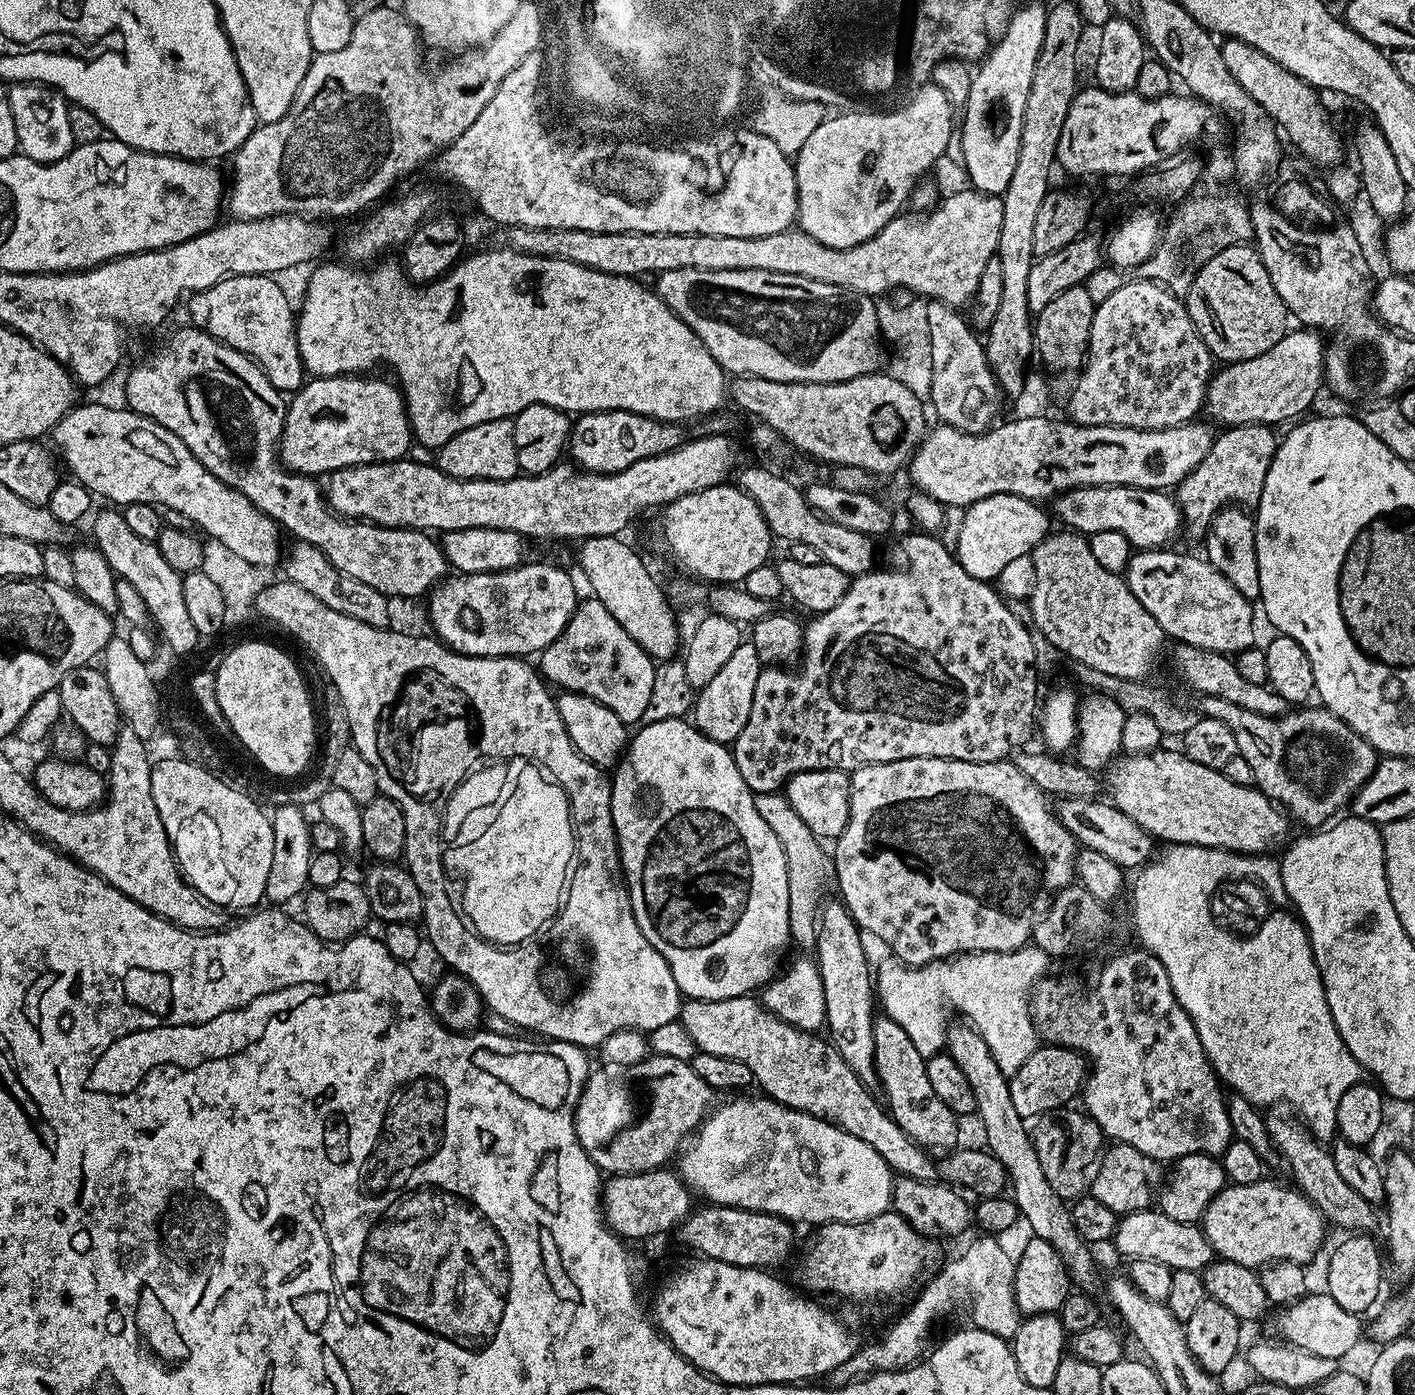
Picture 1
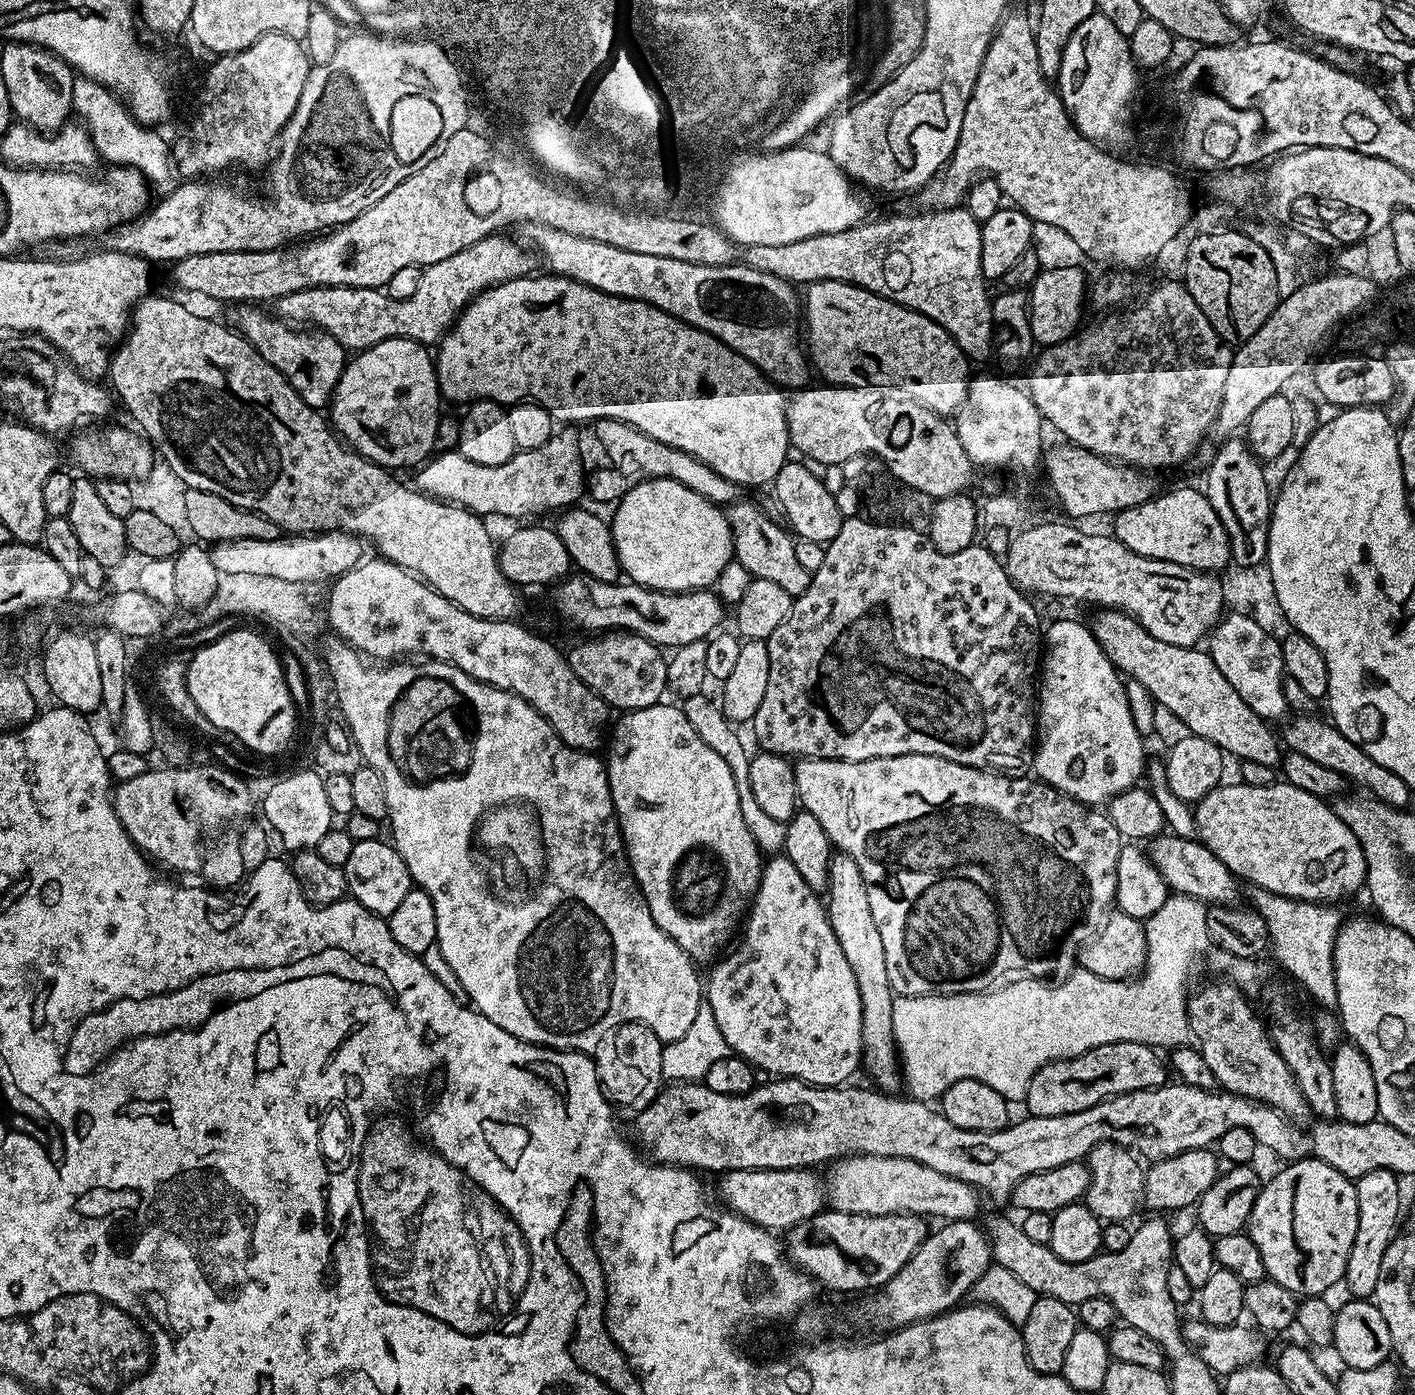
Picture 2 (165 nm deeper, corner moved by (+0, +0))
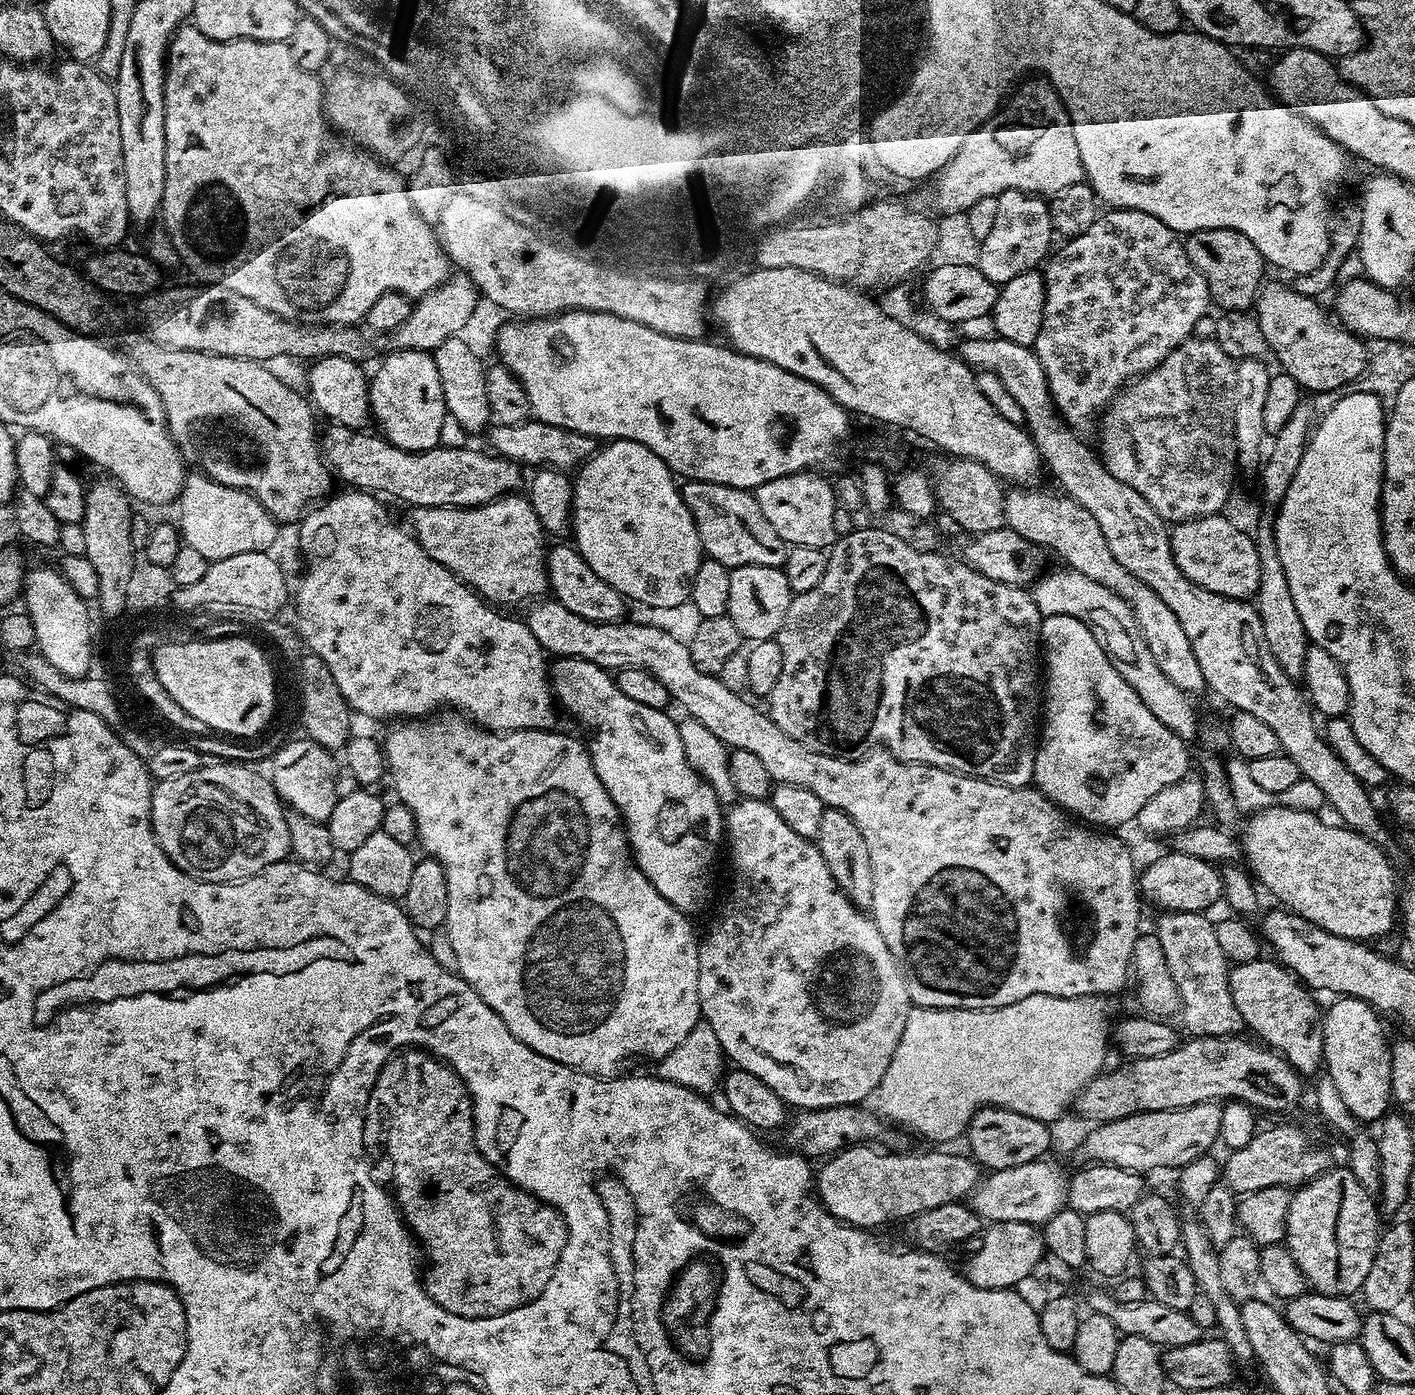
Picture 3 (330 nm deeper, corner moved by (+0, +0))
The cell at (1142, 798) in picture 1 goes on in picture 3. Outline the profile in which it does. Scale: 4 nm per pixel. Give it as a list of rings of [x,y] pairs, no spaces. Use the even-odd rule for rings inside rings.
[[[1264,808],[1261,812],[1251,813],[1247,817],[1248,820],[1244,824],[1244,836],[1242,835],[1242,856],[1246,861],[1247,867],[1250,869],[1251,875],[1258,881],[1259,887],[1276,899],[1287,911],[1296,912],[1302,918],[1306,918],[1310,922],[1314,922],[1318,926],[1322,926],[1322,930],[1326,930],[1330,934],[1338,934],[1345,936],[1351,940],[1361,942],[1372,942],[1375,936],[1384,936],[1395,925],[1398,920],[1398,872],[1392,869],[1392,864],[1387,860],[1385,849],[1380,848],[1376,844],[1370,843],[1364,836],[1360,836],[1357,832],[1353,832],[1351,828],[1345,828],[1339,823],[1327,824],[1321,817],[1314,812],[1303,812],[1302,810],[1294,810],[1293,808]]]

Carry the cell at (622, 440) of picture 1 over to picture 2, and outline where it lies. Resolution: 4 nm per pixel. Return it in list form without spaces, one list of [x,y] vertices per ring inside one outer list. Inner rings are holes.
[[[572,426],[561,428],[564,429],[552,435],[546,446],[525,452],[517,450],[510,462],[502,462],[502,466],[478,466],[478,462],[470,462],[459,450],[433,455],[415,473],[414,487],[433,500],[456,504],[481,518],[509,516],[520,520],[523,516],[567,510],[581,503],[580,495],[583,497],[586,492],[586,473],[577,430]]]

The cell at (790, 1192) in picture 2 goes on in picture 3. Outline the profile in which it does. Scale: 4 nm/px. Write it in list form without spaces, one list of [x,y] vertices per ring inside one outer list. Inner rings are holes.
[[[864,1142],[842,1148],[831,1158],[825,1159],[823,1163],[821,1163],[824,1165],[818,1168],[814,1176],[814,1191],[820,1203],[824,1205],[825,1210],[836,1220],[842,1221],[843,1224],[850,1224],[853,1228],[876,1230],[879,1224],[892,1224],[895,1220],[904,1220],[904,1222],[911,1221],[912,1217],[922,1214],[926,1210],[934,1210],[934,1206],[946,1206],[947,1204],[954,1204],[971,1197],[972,1191],[982,1179],[982,1169],[980,1165],[968,1154],[959,1156],[956,1152],[904,1152],[905,1150],[883,1150],[884,1152],[875,1152],[872,1148],[875,1147],[869,1146]]]

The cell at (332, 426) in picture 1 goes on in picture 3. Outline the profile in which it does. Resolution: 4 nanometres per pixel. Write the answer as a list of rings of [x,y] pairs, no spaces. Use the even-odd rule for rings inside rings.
[[[396,350],[380,364],[380,369],[370,376],[368,385],[368,401],[372,411],[371,419],[377,424],[379,435],[383,436],[394,446],[398,446],[407,452],[428,452],[431,448],[440,444],[442,434],[442,422],[446,415],[444,395],[442,394],[442,382],[438,378],[438,366],[435,355],[427,352],[410,352]]]

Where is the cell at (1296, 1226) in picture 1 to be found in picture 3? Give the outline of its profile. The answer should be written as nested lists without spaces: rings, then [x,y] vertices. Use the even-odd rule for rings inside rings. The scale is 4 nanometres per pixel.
[[[1333,1166],[1292,1192],[1284,1240],[1290,1254],[1294,1254],[1294,1262],[1298,1262],[1298,1270],[1302,1270],[1302,1274],[1315,1291],[1327,1296],[1346,1297],[1351,1297],[1352,1292],[1356,1294],[1361,1291],[1366,1276],[1370,1273],[1370,1266],[1373,1265],[1376,1244],[1382,1233],[1379,1215],[1381,1216],[1381,1213],[1373,1193],[1368,1192],[1366,1186],[1362,1186],[1347,1166]]]

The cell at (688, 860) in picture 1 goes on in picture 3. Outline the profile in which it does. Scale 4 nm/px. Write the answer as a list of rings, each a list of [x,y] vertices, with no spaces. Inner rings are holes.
[[[569,656],[553,659],[550,664],[550,677],[559,707],[561,709],[564,707],[584,727],[584,732],[588,735],[586,747],[592,755],[594,770],[602,782],[602,786],[606,786],[606,794],[610,794],[610,798],[616,803],[616,808],[620,811],[620,819],[626,829],[628,847],[631,851],[632,859],[640,867],[642,874],[654,886],[654,890],[658,890],[658,894],[662,894],[662,898],[666,898],[666,902],[670,902],[679,912],[692,914],[692,911],[703,902],[704,895],[708,892],[708,879],[712,876],[712,863],[716,860],[716,847],[719,844],[721,847],[722,841],[726,836],[726,812],[720,803],[720,799],[716,797],[714,789],[694,771],[690,766],[690,762],[686,762],[686,750],[682,748],[679,723],[675,719],[672,721],[667,716],[669,714],[667,711],[651,708],[650,706],[642,706],[640,703],[626,698],[626,694],[622,694],[622,690],[618,690],[613,673],[607,668],[594,666],[594,662],[586,662]]]

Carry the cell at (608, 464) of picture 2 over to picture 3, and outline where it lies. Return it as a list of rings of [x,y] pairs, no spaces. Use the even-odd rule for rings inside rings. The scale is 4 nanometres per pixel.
[[[529,418],[518,426],[498,424],[489,427],[486,432],[487,436],[489,444],[487,447],[505,460],[515,460],[521,466],[527,466],[527,464],[547,466],[565,474],[579,469],[598,448],[597,441],[591,436],[583,436],[574,430],[566,430],[562,426],[547,424],[535,418]]]

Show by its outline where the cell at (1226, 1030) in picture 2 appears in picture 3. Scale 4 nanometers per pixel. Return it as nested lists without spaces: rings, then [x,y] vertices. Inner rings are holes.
[[[1161,911],[1160,917],[1156,920],[1156,928],[1154,935],[1158,938],[1158,942],[1162,942],[1162,951],[1166,954],[1166,966],[1170,966],[1170,975],[1174,977],[1174,986],[1178,986],[1178,994],[1180,995],[1180,1011],[1179,1019],[1184,1019],[1184,1024],[1189,1028],[1193,1037],[1198,1036],[1234,1036],[1237,1035],[1245,1027],[1242,1015],[1235,1008],[1234,1000],[1231,997],[1230,982],[1228,981],[1228,973],[1230,969],[1230,961],[1226,958],[1226,954],[1222,954],[1222,945],[1218,942],[1218,934],[1216,933],[1216,925],[1203,912],[1166,912]]]

